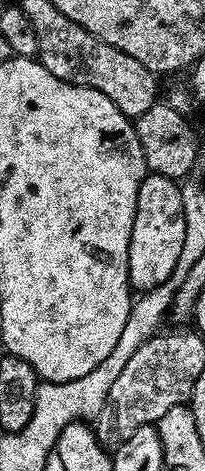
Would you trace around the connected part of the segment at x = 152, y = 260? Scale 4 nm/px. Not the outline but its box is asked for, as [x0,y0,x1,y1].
[128,172,184,291]

